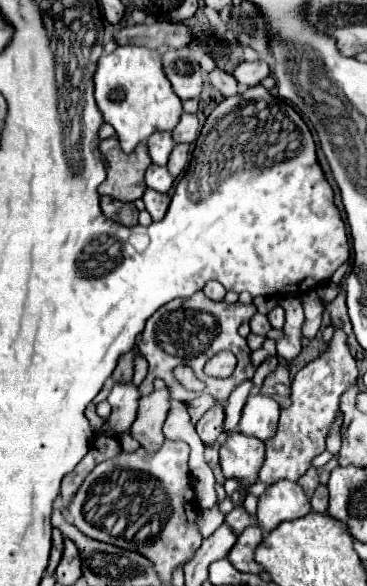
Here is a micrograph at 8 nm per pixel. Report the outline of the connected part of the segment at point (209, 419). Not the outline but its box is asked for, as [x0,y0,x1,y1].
[196,404,224,446]

